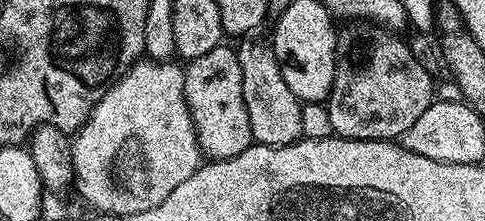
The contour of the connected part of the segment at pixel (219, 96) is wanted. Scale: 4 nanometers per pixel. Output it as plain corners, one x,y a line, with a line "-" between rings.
218,46
184,67
184,100
205,156
237,155
253,146
250,117
246,117
246,101
242,97
242,69
233,48

